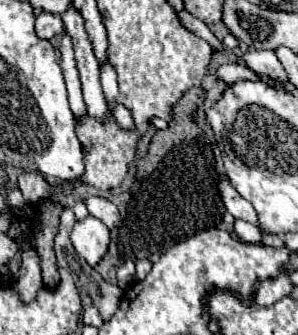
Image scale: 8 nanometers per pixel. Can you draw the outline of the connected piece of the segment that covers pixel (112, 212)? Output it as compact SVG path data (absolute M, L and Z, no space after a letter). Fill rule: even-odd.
M87 197L85 205L87 205L89 213L93 217L101 219L109 229L119 225L119 211L117 211L117 207L111 201L107 201L103 197Z

